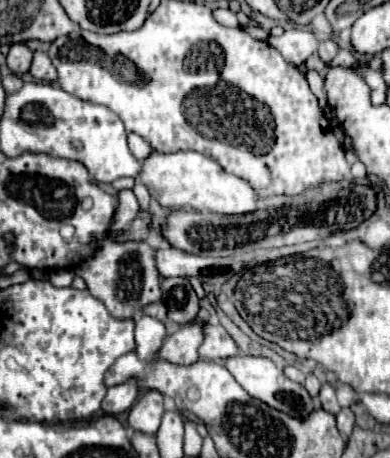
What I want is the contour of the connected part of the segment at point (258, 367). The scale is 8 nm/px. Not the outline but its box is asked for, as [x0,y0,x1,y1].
[225,355,319,419]

